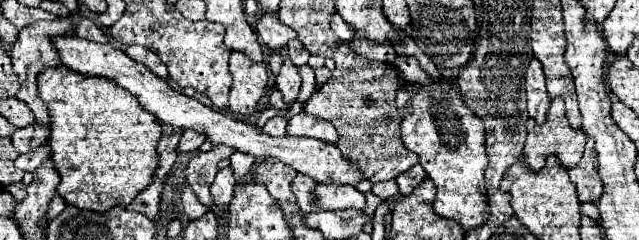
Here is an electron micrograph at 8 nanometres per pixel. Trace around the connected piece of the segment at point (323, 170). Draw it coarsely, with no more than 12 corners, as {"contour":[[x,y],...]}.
{"contour":[[57,37],[65,67],[113,79],[171,127],[317,183],[367,179],[335,145],[271,135],[205,107],[109,43]]}

